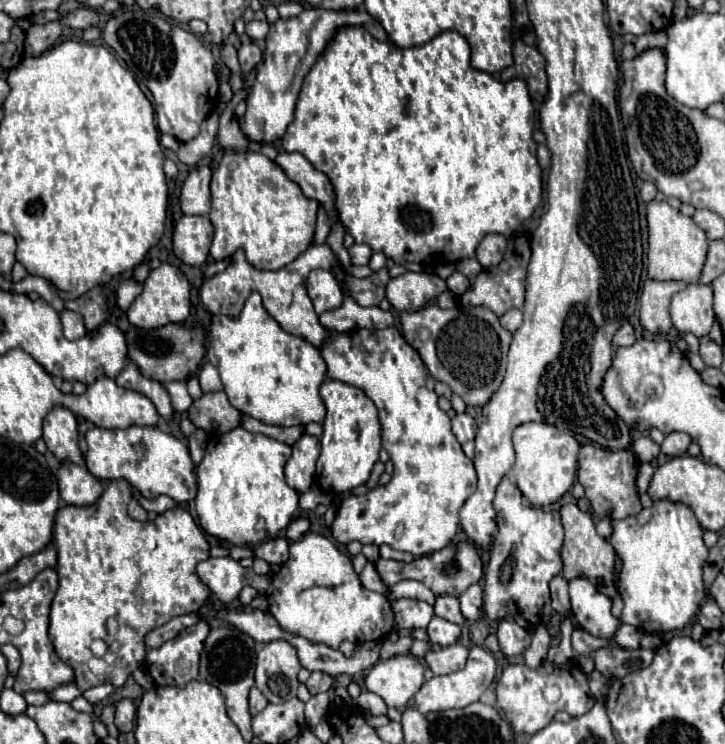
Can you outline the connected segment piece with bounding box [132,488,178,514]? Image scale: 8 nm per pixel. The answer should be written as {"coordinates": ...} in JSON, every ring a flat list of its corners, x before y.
{"coordinates":[[132,488,132,496,140,502,140,506,142,506,144,510,154,510,154,512,158,512,158,514,162,514,166,508,174,508,174,506,178,506,172,498,166,498,166,496,158,496,156,500,146,500,136,488]]}

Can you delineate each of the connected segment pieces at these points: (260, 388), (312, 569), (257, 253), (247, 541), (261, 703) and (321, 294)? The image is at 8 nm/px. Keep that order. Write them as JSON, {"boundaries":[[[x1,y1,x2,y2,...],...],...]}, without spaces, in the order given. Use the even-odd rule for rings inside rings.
{"boundaries":[[[258,292,250,294,238,316,212,316,206,358,216,366,230,404,242,414,274,426,322,422,326,416,326,406,318,394,326,376,320,350,284,332,264,310]],[[306,532,300,540,290,542,290,558,282,564,280,572,272,576,266,598,270,614,284,630,330,648,338,648,342,640,354,644,382,640,394,628,394,614,388,598,362,588,350,556,342,554,330,538,316,532]],[[224,154,214,168,210,190,212,210,208,218,214,226,210,256,214,260,224,260,242,248,254,268,280,270,312,244,318,202,308,200,300,186,264,154]],[[240,426,226,434,210,438,206,454,196,470,196,514,202,530,236,546,256,546,268,538,276,538,278,532,292,522,292,516,298,510,298,492,292,490,284,480,284,464,290,458,290,454,292,448,288,444,264,434,252,434]],[[252,688,250,690,250,714,256,716,258,712,262,712,266,708,268,700,264,698,264,694,258,690,258,688]],[[314,270,308,276,308,296,314,302,318,314,340,308,344,300,344,292,338,280,328,270]]]}

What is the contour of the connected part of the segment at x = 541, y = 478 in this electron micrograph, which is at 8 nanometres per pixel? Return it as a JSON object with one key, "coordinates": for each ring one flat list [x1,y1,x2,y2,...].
{"coordinates":[[526,422,514,430,512,440,516,450,516,462,510,472,520,492,530,500,532,506,546,506,560,500,574,484,578,468,576,456,580,444,574,440,573,433,566,428,556,428,546,422]]}

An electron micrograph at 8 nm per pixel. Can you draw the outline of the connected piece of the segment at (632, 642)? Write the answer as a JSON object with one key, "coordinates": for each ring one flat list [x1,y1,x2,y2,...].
{"coordinates":[[620,624,620,628,610,638,610,644,618,644,622,648,640,648,642,632,630,624]]}

